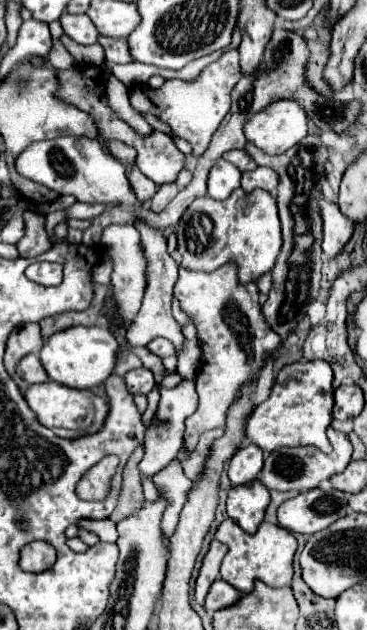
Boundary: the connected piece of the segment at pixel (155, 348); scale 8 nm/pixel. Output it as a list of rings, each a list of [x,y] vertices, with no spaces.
[[[156,338],[156,340],[152,340],[152,342],[148,344],[148,348],[150,348],[154,354],[158,354],[160,358],[176,354],[174,344],[170,344],[170,342],[164,340],[164,338]]]

